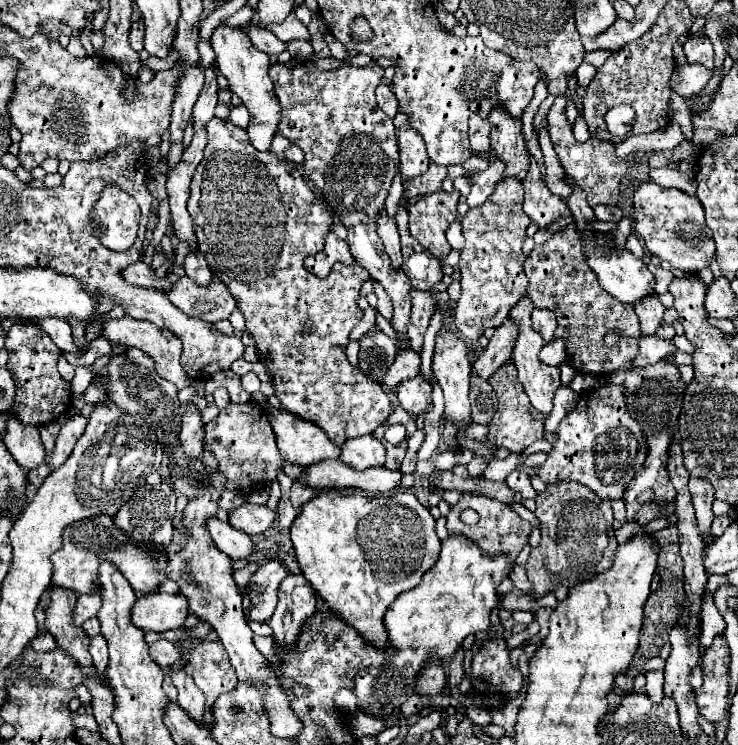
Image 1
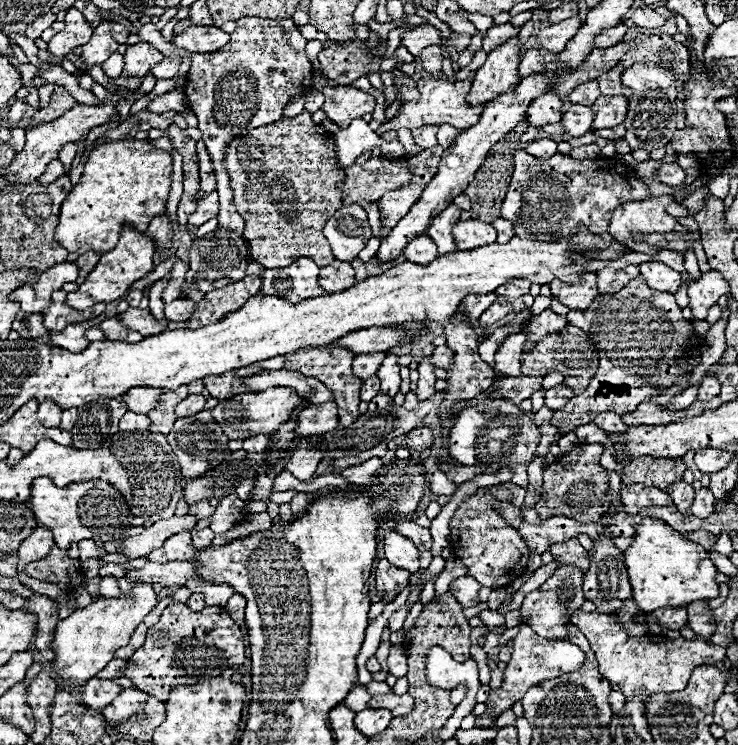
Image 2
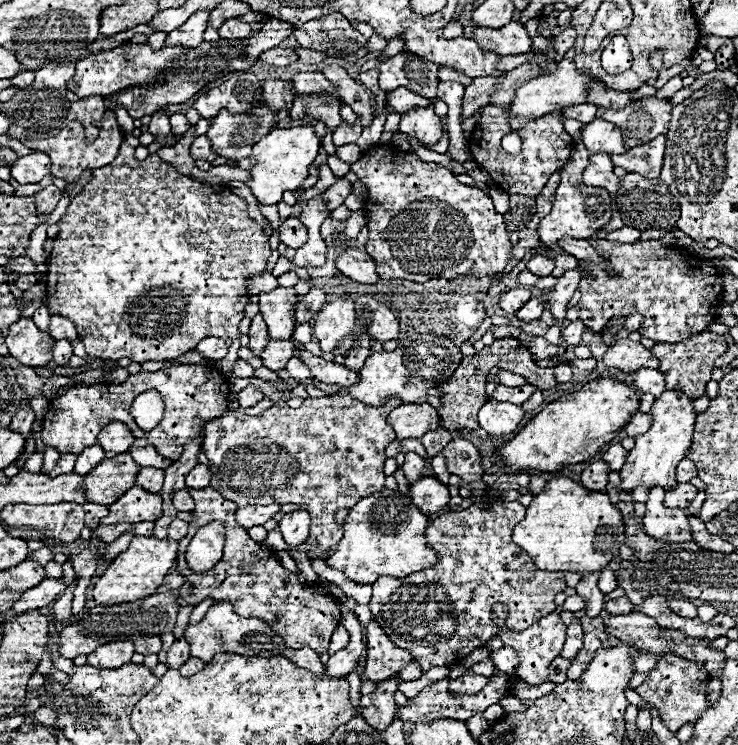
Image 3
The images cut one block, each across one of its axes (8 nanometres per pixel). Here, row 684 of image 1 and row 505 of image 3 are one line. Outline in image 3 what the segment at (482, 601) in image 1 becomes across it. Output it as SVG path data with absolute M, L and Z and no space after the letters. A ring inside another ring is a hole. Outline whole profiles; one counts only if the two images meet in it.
M386 488L380 494L360 498L360 502L350 508L342 524L344 536L336 550L328 556L326 564L344 572L346 578L356 584L372 584L380 576L404 578L412 572L432 568L436 564L436 554L426 548L426 526L428 518L412 504L408 496L400 490Z

